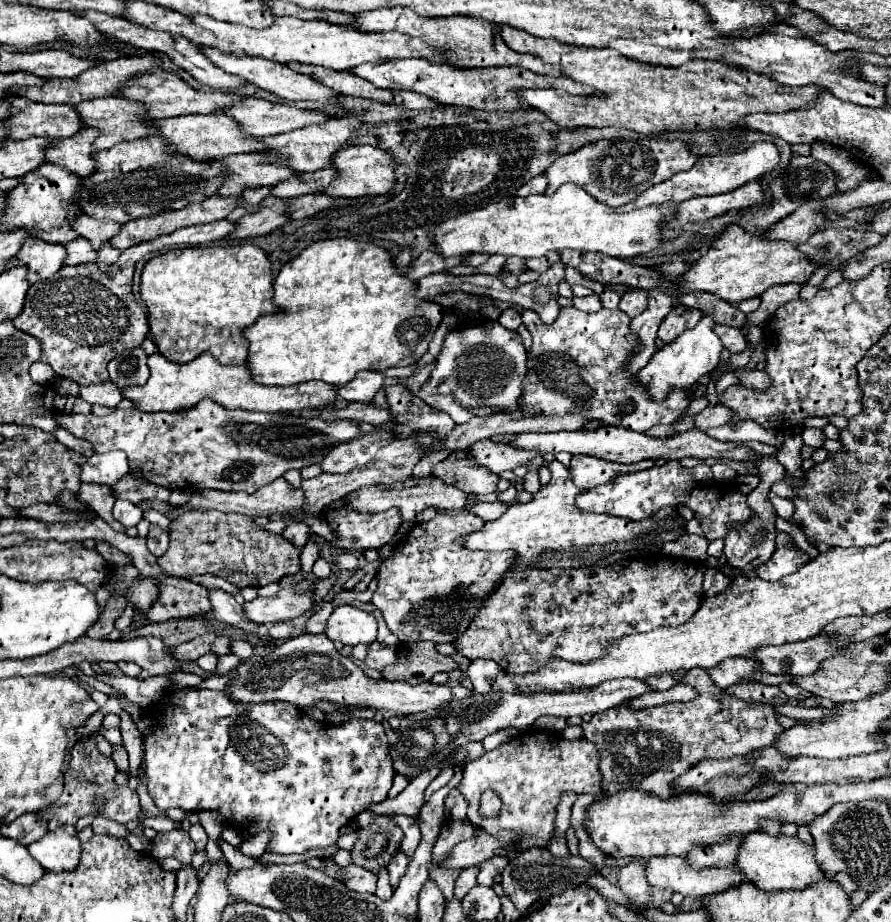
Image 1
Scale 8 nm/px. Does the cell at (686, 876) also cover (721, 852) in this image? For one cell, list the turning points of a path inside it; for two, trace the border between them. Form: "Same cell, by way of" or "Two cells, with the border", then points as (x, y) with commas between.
Two cells, with the border (685, 858), (688, 865), (692, 869), (697, 870), (704, 870), (706, 867), (717, 869), (731, 869), (735, 867)

